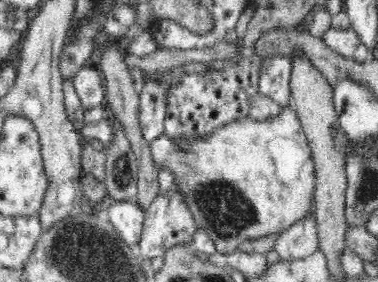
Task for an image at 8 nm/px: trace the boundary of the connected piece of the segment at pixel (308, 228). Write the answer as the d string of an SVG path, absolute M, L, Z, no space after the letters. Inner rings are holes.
M312 213L312 217L300 221L290 229L280 233L273 247L282 260L292 261L308 257L318 249L319 239L314 213Z

